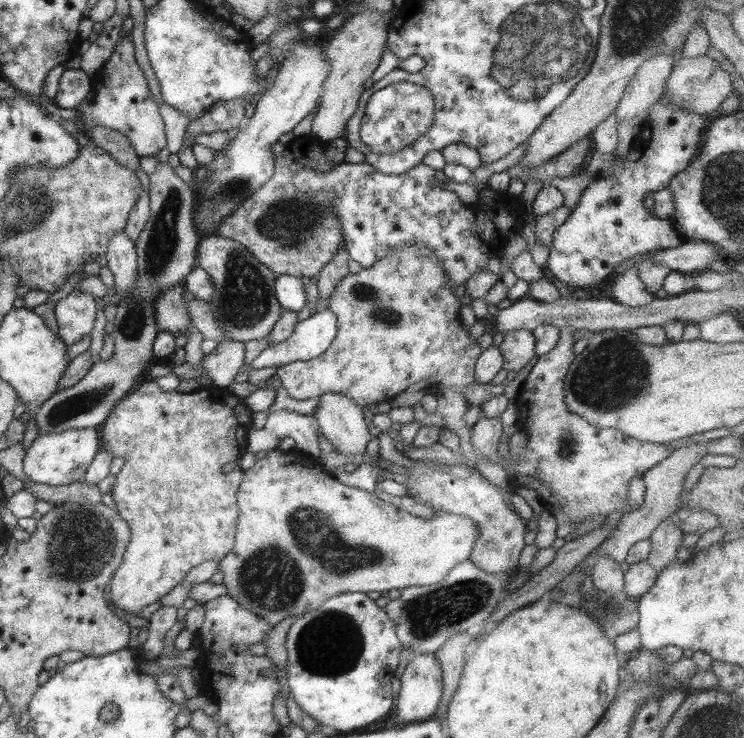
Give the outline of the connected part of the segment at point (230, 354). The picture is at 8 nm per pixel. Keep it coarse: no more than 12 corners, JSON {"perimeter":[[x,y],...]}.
{"perimeter":[[225,339],[202,356],[214,387],[227,388],[244,363],[244,342]]}

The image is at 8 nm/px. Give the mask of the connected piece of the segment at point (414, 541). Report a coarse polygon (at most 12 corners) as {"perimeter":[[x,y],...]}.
{"perimeter":[[242,471],[226,595],[270,627],[344,593],[428,586],[479,528],[317,482]]}

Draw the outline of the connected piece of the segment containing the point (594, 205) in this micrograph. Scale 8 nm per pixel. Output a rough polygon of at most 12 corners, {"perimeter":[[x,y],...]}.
{"perimeter":[[646,111],[620,172],[585,187],[545,271],[597,284],[636,254],[683,243],[644,197],[667,188],[711,117]]}

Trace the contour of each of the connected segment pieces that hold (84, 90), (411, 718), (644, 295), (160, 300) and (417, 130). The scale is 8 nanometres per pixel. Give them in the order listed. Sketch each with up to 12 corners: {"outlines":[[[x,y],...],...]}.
{"outlines":[[[65,69],[50,106],[75,109],[91,92],[90,75]],[[414,654],[399,677],[397,718],[424,722],[442,695],[433,654]],[[635,265],[617,273],[611,296],[628,307],[655,298],[643,288]],[[182,284],[155,298],[155,327],[188,336]],[[411,82],[370,95],[360,140],[376,154],[411,145],[433,121]]]}

